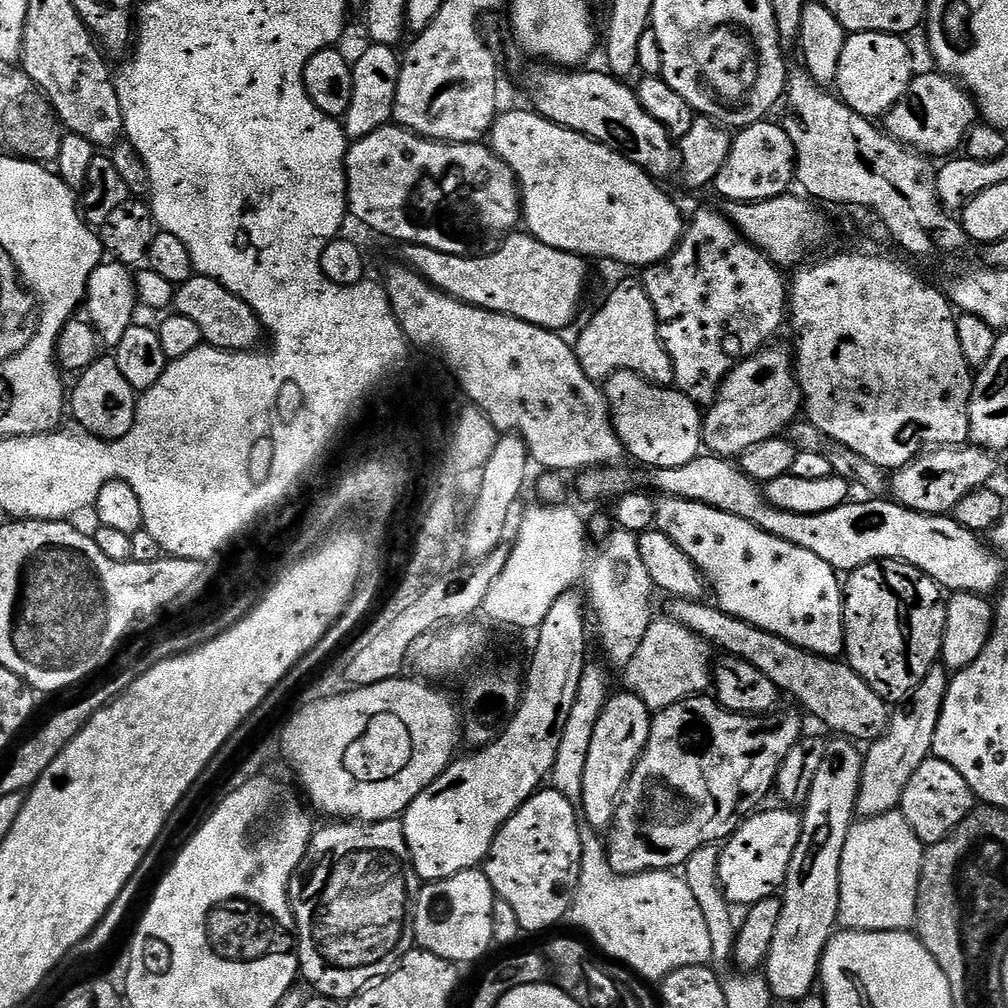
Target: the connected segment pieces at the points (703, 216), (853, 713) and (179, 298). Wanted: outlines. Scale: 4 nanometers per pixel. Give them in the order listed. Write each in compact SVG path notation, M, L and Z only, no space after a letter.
M700 208L689 219L686 224L686 231L680 238L676 249L664 260L656 264L649 264L642 272L642 283L646 294L650 294L650 302L654 302L654 314L658 318L658 334L666 354L670 354L670 362L674 366L674 387L677 392L686 394L696 404L701 406L711 405L716 398L716 393L720 390L720 384L727 378L728 373L735 370L743 360L748 360L756 352L769 347L776 336L776 331L783 324L786 324L786 309L790 304L790 292L786 287L786 280L783 280L781 269L777 268L759 248L754 247L748 239L736 228L735 224L728 219L723 211L715 212L712 208Z
M676 598L671 603L671 619L684 624L686 630L692 631L713 649L721 648L729 657L745 660L754 666L754 670L766 674L785 697L793 696L810 715L817 716L841 737L853 742L871 742L888 729L889 705L874 694L874 690L870 690L864 679L843 659L815 656L813 652L786 642L786 638L778 638L778 634L770 634L742 618L726 614L715 603L704 604L703 599Z
M193 274L175 289L174 312L198 325L207 347L219 348L221 352L246 352L259 345L256 343L262 337L262 325L255 307L244 300L247 299L243 295L226 290L214 278Z

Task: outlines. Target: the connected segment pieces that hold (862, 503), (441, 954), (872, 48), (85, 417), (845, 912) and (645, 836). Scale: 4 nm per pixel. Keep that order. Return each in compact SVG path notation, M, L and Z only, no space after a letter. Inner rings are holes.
M701 454L686 466L654 468L647 473L647 487L660 496L686 498L734 514L762 530L818 554L837 573L847 574L875 560L901 560L929 576L949 593L995 593L1004 580L1005 557L997 556L977 533L966 530L951 515L931 516L904 508L891 498L863 498L822 514L790 514L778 510L764 497L761 485L752 480L739 463L723 456Z
M479 867L425 883L414 896L412 934L415 943L423 951L438 954L438 958L450 960L457 966L482 959L488 947L494 944L492 911L496 899L496 892Z
M853 32L847 39L834 60L835 91L859 116L883 118L908 93L914 75L909 41L881 32Z
M97 359L95 364L85 372L79 373L76 389L70 392L70 416L77 424L81 424L90 434L103 440L117 440L130 434L130 426L134 426L136 401L138 394L122 378L122 370L118 370L115 359Z
M898 810L855 821L847 832L839 867L839 927L855 932L909 931L916 920L917 886L925 847Z
M708 694L689 696L688 699L657 711L652 718L652 729L648 735L646 746L642 754L636 759L636 765L632 767L632 773L624 784L624 791L616 802L616 812L612 816L612 823L606 832L606 864L615 875L633 876L639 872L654 872L657 870L679 869L694 850L698 850L707 844L716 844L732 835L737 827L736 815L740 812L740 803L751 796L764 796L773 791L776 775L790 749L802 739L800 732L800 720L796 716L776 716L777 714L745 714L742 712L729 712L727 708L721 708L715 699Z

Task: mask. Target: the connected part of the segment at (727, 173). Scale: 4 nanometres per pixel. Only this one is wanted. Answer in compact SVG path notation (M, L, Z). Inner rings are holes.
M771 119L762 120L759 124L751 124L749 128L739 129L732 136L730 154L726 162L722 162L722 170L718 170L714 181L714 189L720 196L725 196L725 201L737 204L749 204L750 202L762 202L770 198L778 198L793 187L796 174L796 155L794 146L786 134L786 130L779 123L772 124Z

